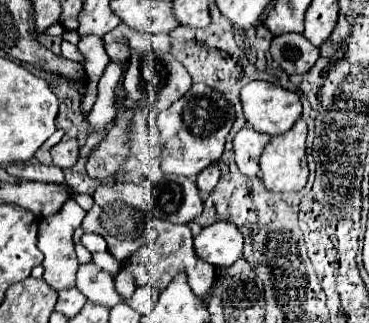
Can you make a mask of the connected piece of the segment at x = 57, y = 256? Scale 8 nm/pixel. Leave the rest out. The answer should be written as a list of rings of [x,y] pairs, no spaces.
[[[68,198],[64,202],[64,206],[60,208],[60,212],[52,214],[52,216],[46,216],[40,220],[40,230],[38,230],[38,248],[42,250],[44,254],[44,280],[56,290],[66,290],[66,288],[72,288],[76,286],[76,270],[78,270],[78,258],[76,258],[76,252],[74,252],[74,242],[72,242],[72,234],[74,230],[80,226],[82,218],[86,216],[86,212],[76,204],[74,198]]]

